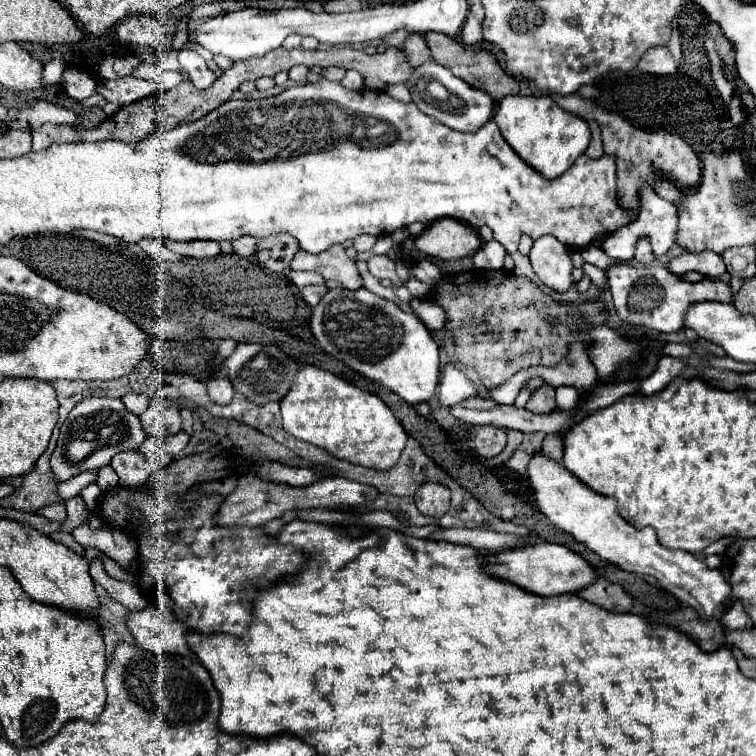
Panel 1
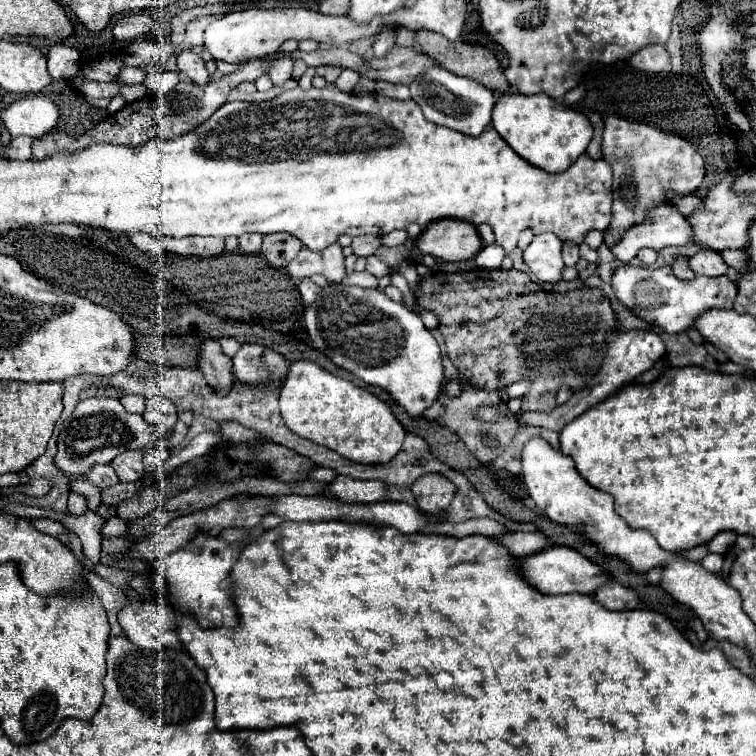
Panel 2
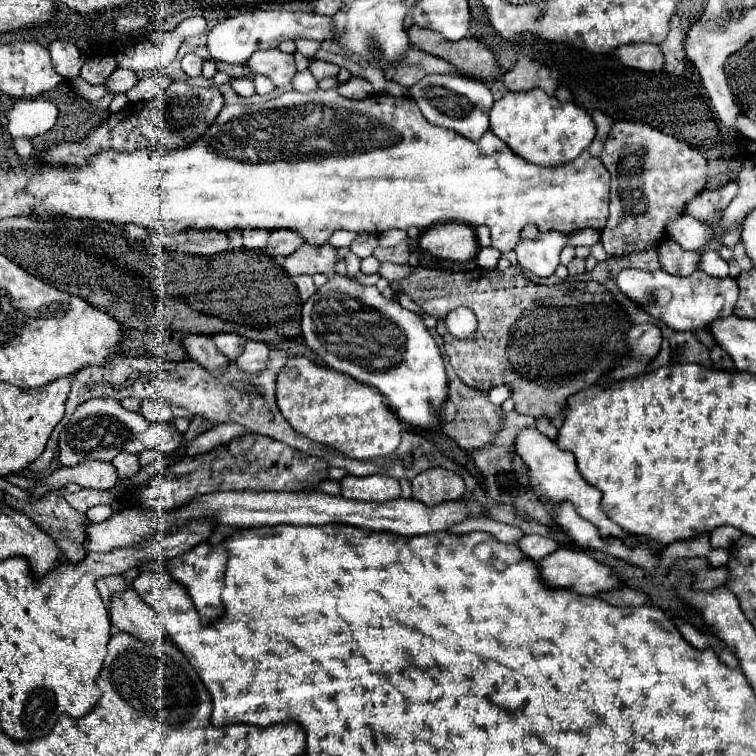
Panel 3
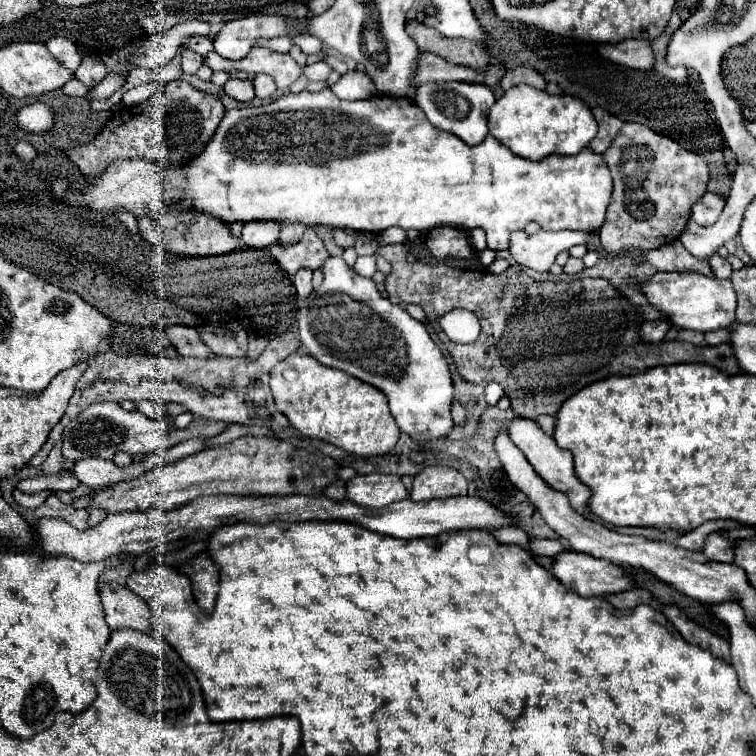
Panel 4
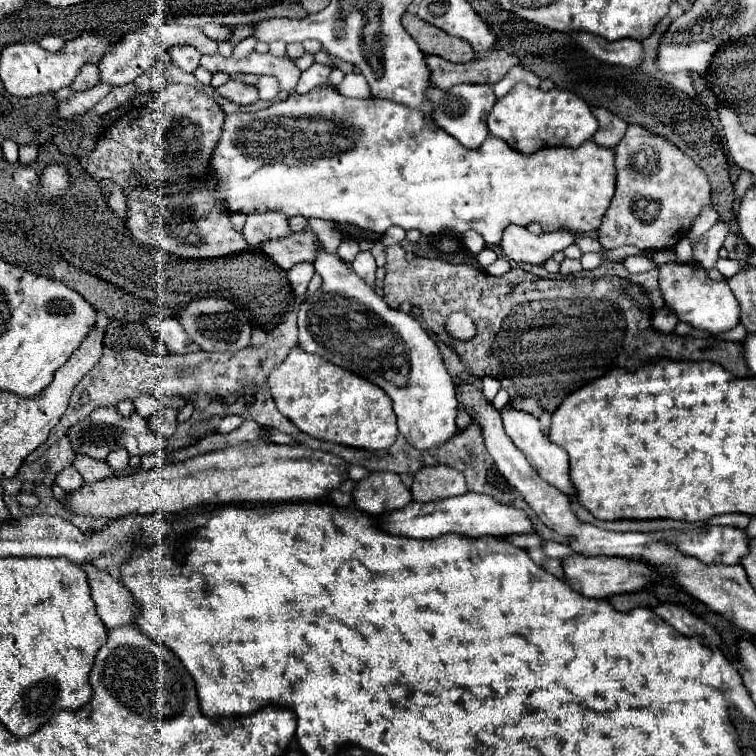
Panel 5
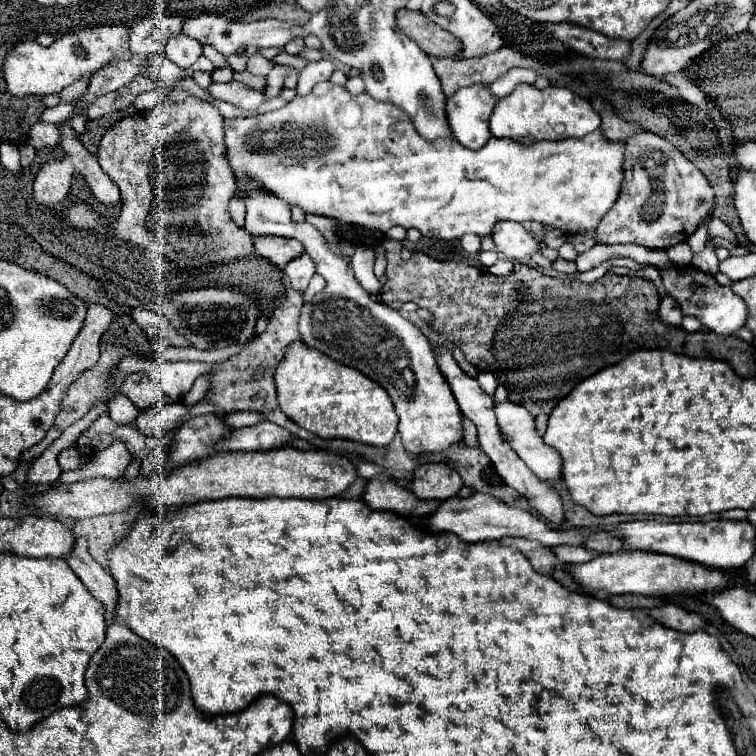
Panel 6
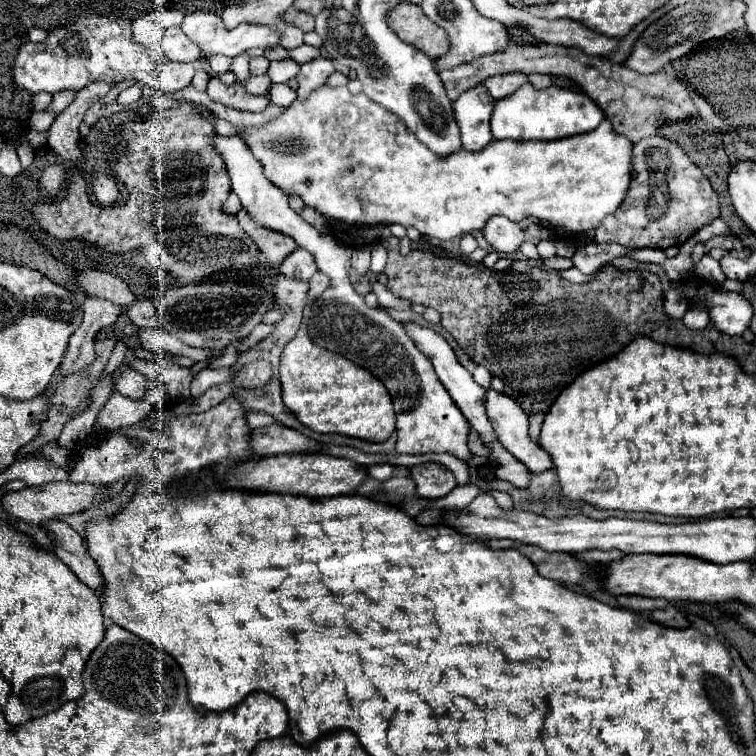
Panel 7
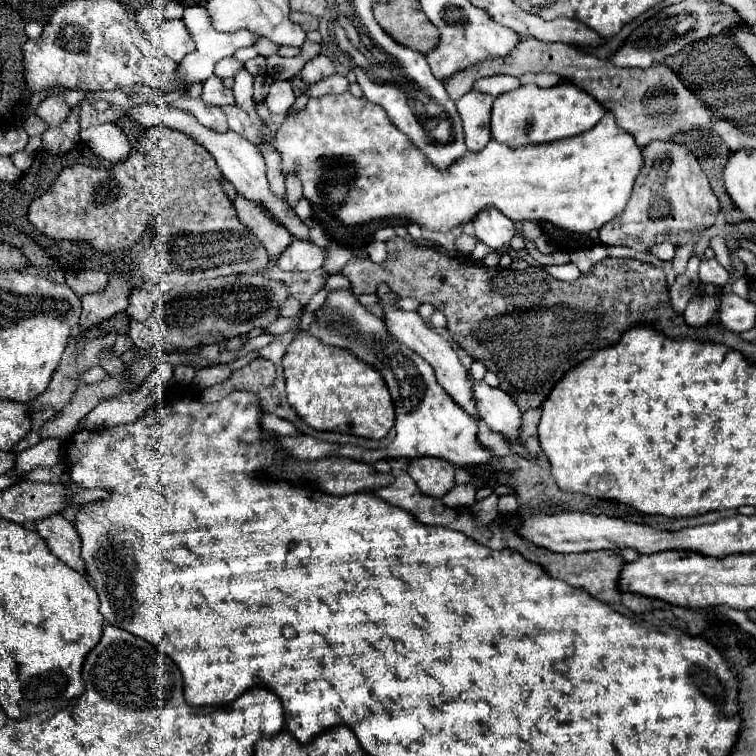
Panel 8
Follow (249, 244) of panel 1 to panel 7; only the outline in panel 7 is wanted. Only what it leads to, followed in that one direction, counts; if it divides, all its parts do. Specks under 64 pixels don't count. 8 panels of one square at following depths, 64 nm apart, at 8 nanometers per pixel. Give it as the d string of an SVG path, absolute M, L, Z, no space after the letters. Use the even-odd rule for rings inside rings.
M216 138L216 150L224 156L226 168L232 180L232 190L242 200L248 216L254 218L258 226L288 234L296 244L308 250L318 270L330 278L330 286L322 296L312 304L310 318L306 320L308 334L312 342L320 348L336 352L356 366L366 368L374 374L390 392L394 410L396 410L396 450L400 454L428 454L428 452L448 452L460 460L468 460L472 454L468 450L468 420L460 414L460 408L452 402L452 396L444 390L444 384L436 378L434 366L428 356L424 356L416 344L404 336L404 328L394 320L384 308L368 306L364 296L360 296L348 278L350 272L350 254L352 250L332 236L322 236L314 226L300 218L290 206L288 198L264 178L262 164L252 156L242 138ZM372 332L382 332L372 342Z

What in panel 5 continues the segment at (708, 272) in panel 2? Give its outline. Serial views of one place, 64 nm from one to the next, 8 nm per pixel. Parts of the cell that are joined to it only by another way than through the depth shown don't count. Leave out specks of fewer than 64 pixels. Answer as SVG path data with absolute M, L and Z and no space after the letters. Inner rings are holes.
M718 258L718 262L716 262L716 268L718 268L718 272L724 276L724 278L732 278L740 268L742 268L742 264L738 262L738 260L728 260L728 258Z

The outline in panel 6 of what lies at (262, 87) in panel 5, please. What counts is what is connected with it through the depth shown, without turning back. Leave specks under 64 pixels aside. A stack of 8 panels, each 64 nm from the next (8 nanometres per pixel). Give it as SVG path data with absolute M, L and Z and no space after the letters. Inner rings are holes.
M274 66L272 72L266 76L266 86L264 86L264 96L266 98L276 98L282 90L282 82L290 66Z

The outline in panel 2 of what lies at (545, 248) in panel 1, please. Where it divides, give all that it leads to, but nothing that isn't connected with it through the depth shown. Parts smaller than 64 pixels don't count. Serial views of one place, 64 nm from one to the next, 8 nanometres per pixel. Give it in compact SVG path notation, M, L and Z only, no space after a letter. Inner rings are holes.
M550 232L534 236L524 250L524 262L540 282L558 284L562 280L562 270L566 268L562 260L562 240Z

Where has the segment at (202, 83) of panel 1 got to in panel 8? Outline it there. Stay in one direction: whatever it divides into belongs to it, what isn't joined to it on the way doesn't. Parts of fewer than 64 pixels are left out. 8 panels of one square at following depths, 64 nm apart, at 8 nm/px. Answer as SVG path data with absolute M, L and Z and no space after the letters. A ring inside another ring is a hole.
M170 20L160 28L160 48L166 56L180 62L186 54L194 50L194 42L184 28L182 20Z

